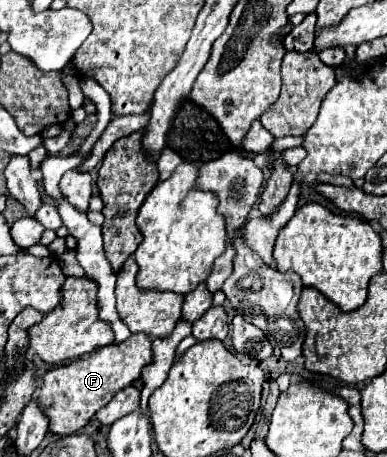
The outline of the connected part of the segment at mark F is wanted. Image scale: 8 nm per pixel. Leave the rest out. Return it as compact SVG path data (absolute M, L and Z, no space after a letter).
M143 332L131 334L125 342L97 348L89 356L49 370L37 390L37 400L49 418L49 432L61 436L75 434L91 420L97 410L101 410L115 396L115 392L139 380L143 368L153 362L151 342L153 340L143 336Z

